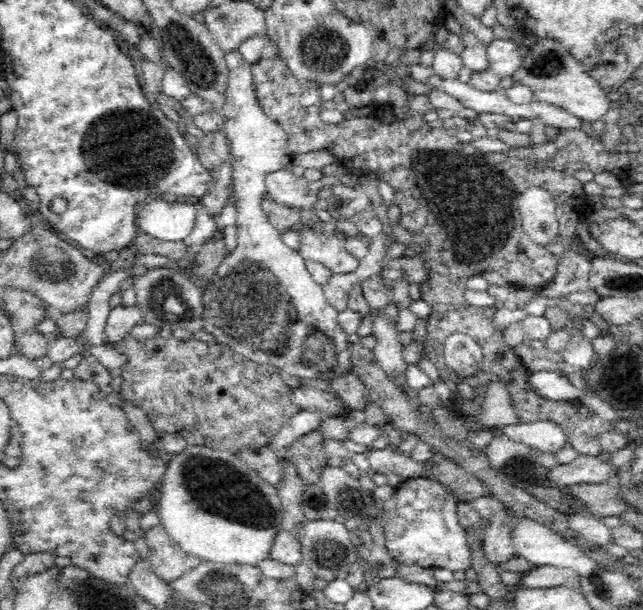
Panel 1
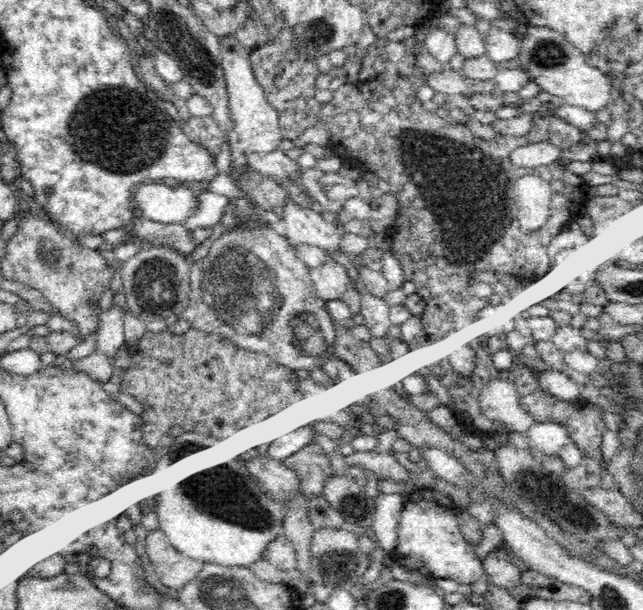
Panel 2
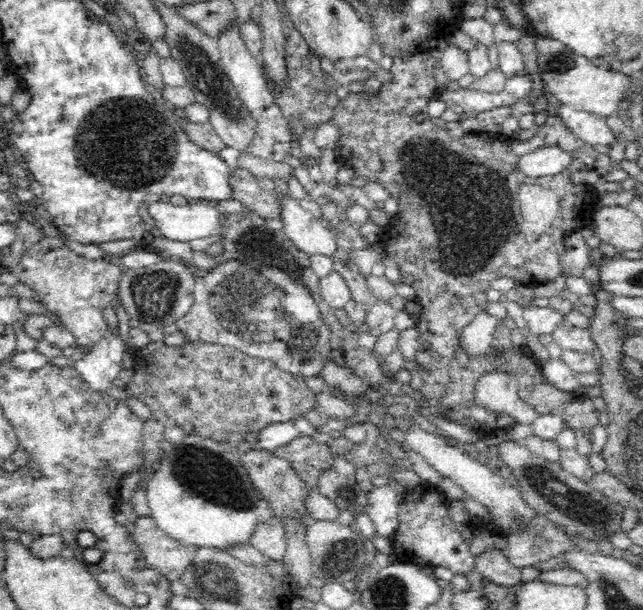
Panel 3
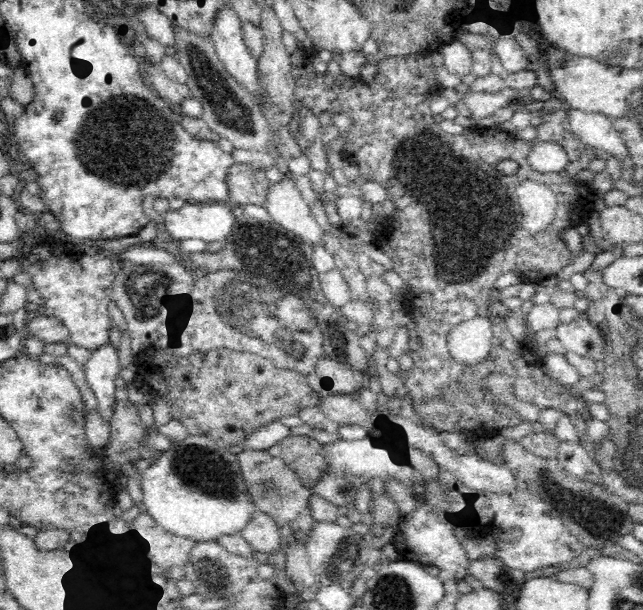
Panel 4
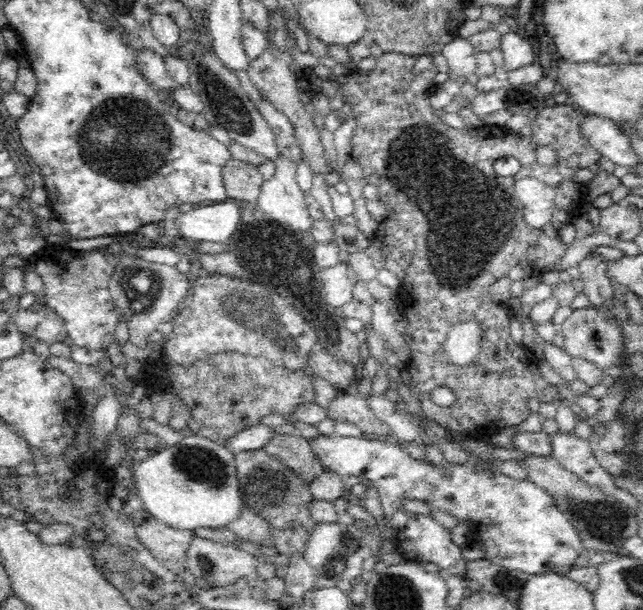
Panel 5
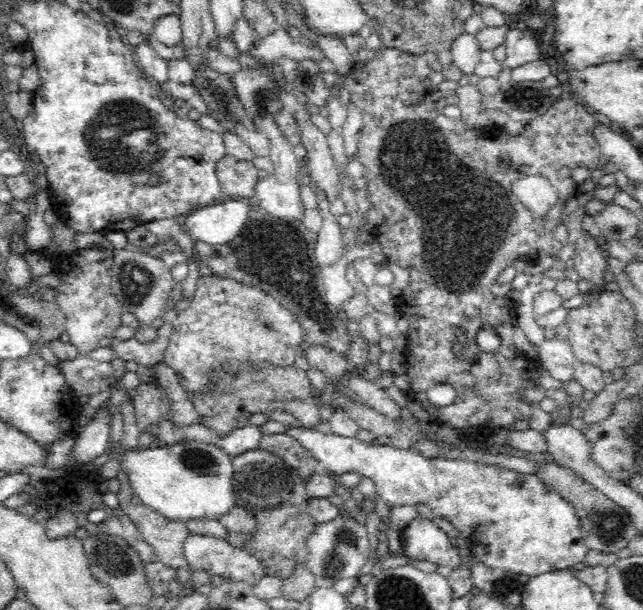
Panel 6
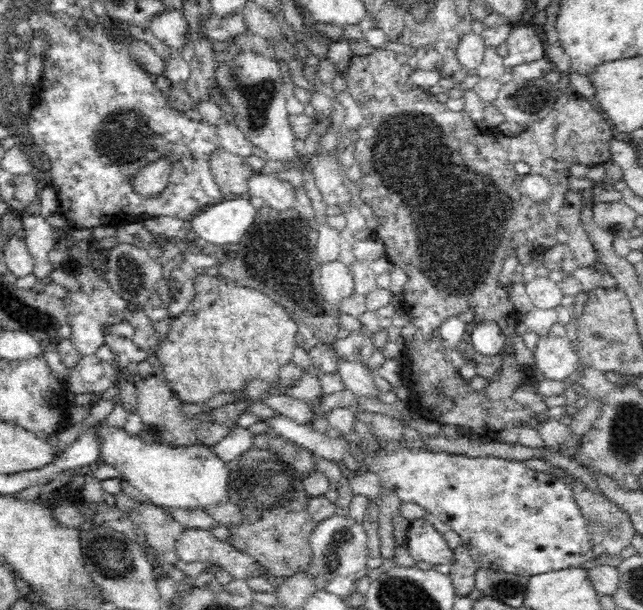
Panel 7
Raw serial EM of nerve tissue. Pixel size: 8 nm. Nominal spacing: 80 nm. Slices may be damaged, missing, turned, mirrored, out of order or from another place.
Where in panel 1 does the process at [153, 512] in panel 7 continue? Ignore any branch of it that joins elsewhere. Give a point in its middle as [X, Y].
[166, 559]

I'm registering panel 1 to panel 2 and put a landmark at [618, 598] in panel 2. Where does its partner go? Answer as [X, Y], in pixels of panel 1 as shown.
[610, 582]

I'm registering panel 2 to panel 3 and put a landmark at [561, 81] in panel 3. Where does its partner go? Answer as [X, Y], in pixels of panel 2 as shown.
[557, 73]

